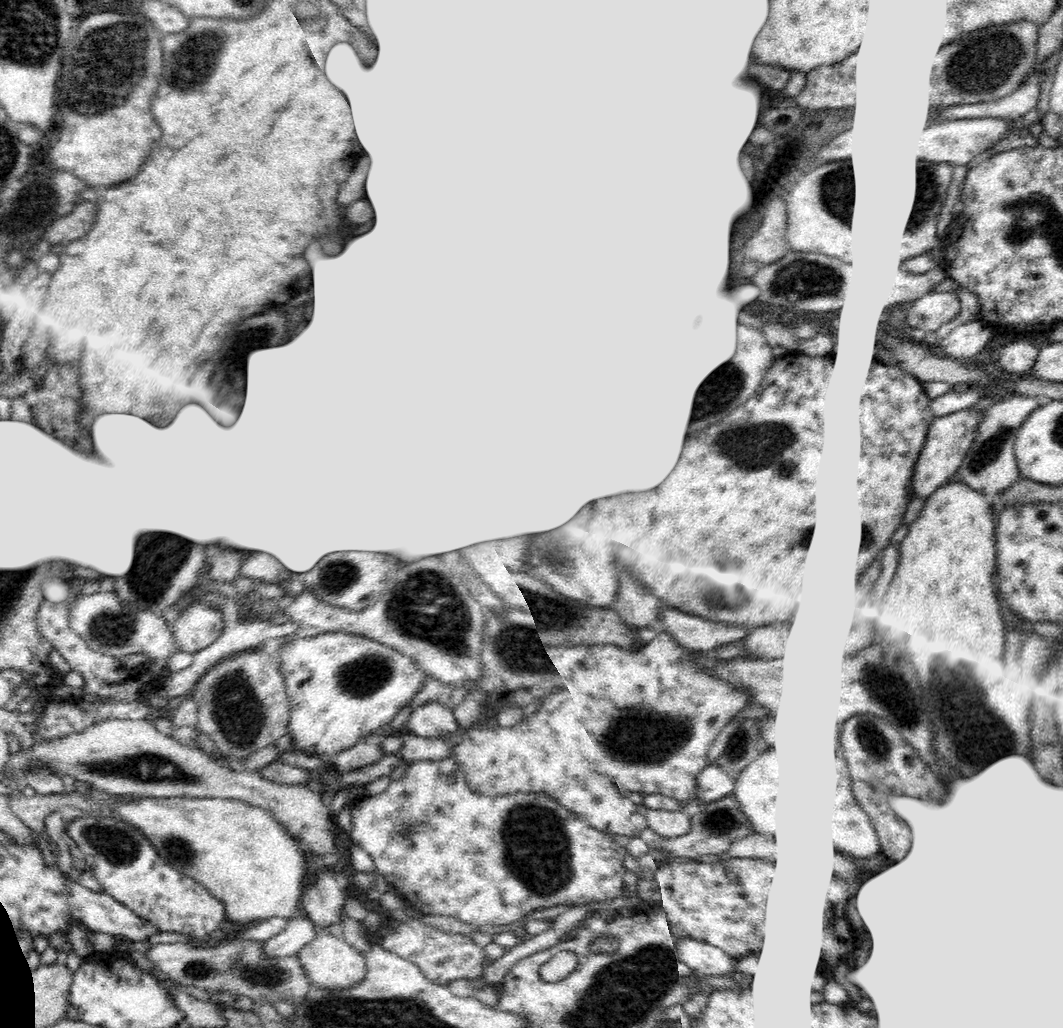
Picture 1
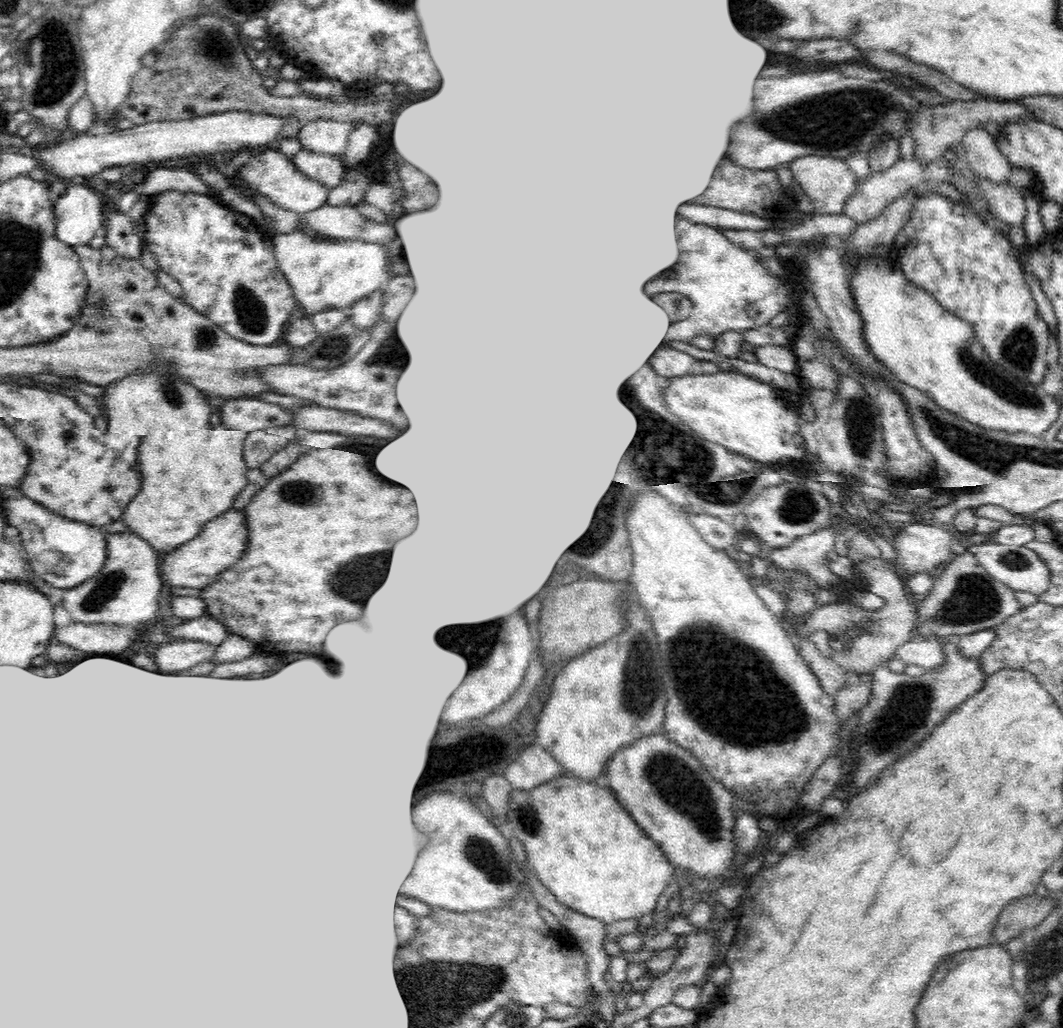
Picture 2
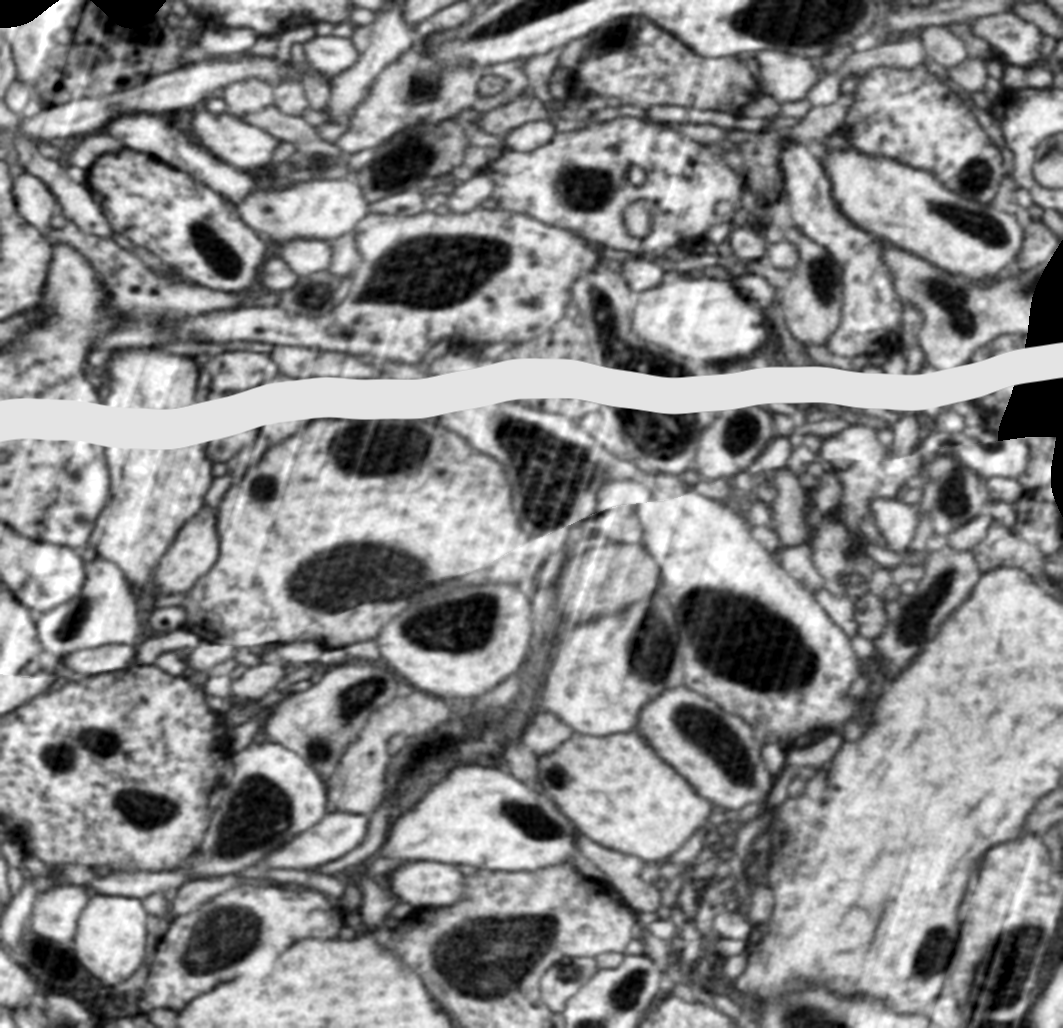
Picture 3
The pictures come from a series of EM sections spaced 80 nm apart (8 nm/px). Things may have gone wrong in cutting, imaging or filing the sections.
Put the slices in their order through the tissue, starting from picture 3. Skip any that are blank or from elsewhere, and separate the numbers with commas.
3, 2, 1

